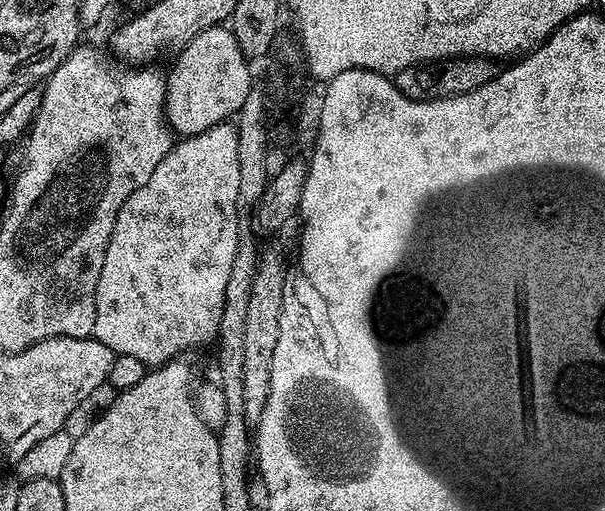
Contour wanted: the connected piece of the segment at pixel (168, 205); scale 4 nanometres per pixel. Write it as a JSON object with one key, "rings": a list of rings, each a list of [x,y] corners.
{"rings":[[[231,121],[180,138],[161,165],[153,169],[149,181],[145,181],[145,185],[121,205],[95,290],[97,313],[93,332],[93,337],[101,341],[101,345],[109,345],[116,355],[137,357],[137,361],[154,369],[171,359],[180,358],[190,347],[207,343],[210,339],[212,342],[218,336],[225,285],[229,285],[229,273],[233,273],[239,244],[237,139],[236,124]]]}

